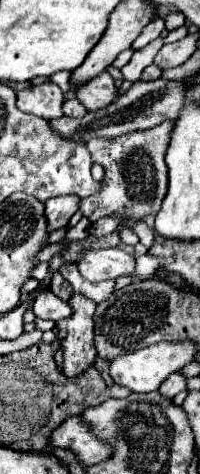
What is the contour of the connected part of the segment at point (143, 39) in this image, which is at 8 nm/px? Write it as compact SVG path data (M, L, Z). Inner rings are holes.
M154 18L148 26L144 26L144 30L140 32L140 36L134 40L134 50L144 48L148 42L152 42L154 38L158 38L164 30L164 20L162 18Z

